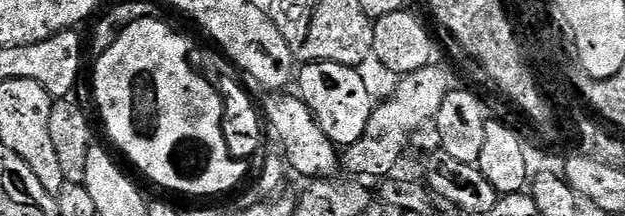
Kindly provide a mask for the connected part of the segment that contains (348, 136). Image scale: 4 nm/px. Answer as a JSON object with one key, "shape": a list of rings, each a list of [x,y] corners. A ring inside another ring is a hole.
{"shape":[[[303,63],[297,71],[298,94],[309,105],[325,137],[332,139],[339,149],[350,147],[366,133],[373,110],[371,91],[359,73],[340,63]]]}

